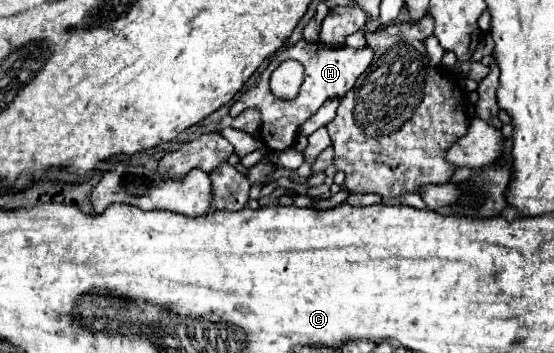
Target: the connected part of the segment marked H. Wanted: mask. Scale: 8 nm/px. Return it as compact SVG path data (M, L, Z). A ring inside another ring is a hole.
M300 40L298 44L294 44L292 48L286 48L282 52L278 52L274 56L274 60L270 62L270 66L262 72L258 85L252 86L248 90L251 96L246 96L246 92L230 108L229 115L232 118L238 116L243 110L248 108L258 108L262 112L262 130L260 130L260 138L262 142L270 148L270 150L286 150L296 142L296 136L300 132L300 126L330 98L342 98L356 82L356 78L370 66L372 62L372 50L366 46L362 50L352 50L352 48L328 48L324 44L312 44L312 42L304 42ZM284 60L298 60L304 66L304 82L302 88L298 92L298 96L294 100L282 100L282 98L274 98L270 91L269 79L274 68L278 68Z

